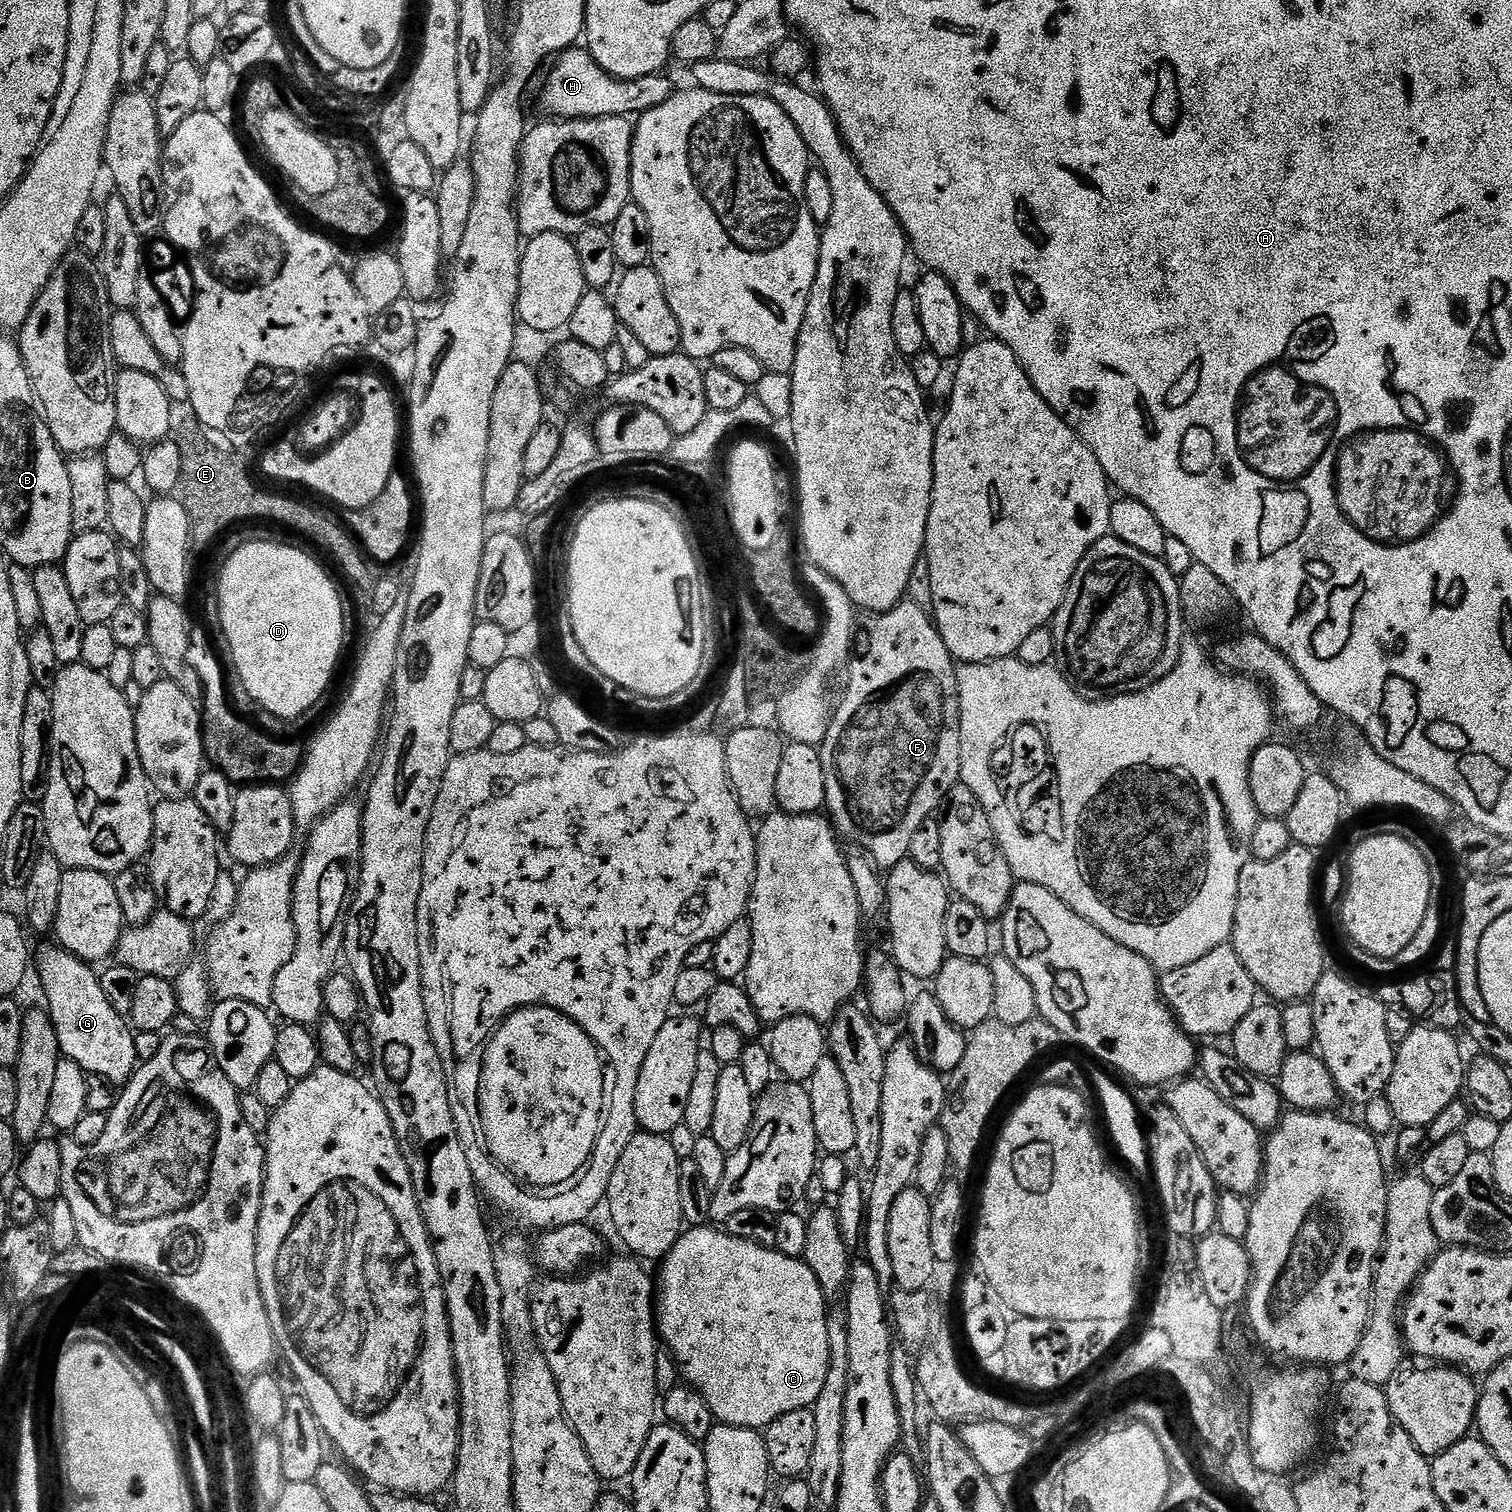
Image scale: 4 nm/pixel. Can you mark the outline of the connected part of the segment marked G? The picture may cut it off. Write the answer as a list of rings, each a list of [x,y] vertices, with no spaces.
[[[59,943],[44,944],[34,952],[34,972],[40,975],[40,984],[44,987],[44,1000],[48,1017],[54,1022],[54,1030],[58,1034],[58,1046],[63,1059],[78,1062],[82,1070],[89,1076],[101,1076],[113,1086],[127,1084],[138,1067],[136,1059],[136,1037],[129,1021],[110,1006],[110,998],[102,991],[97,969],[87,960],[79,960],[70,954]]]

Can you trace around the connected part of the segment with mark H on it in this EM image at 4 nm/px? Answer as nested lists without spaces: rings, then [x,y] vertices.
[[[573,46],[559,53],[547,72],[544,89],[540,92],[540,108],[545,117],[558,120],[589,120],[607,116],[639,118],[643,112],[654,110],[654,106],[662,106],[662,102],[669,100],[674,91],[671,78],[664,72],[646,74],[646,78],[633,80],[619,80],[611,76],[598,66],[598,62],[594,62],[584,46]]]

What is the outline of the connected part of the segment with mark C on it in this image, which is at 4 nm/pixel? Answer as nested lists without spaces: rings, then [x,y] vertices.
[[[692,1226],[681,1232],[678,1242],[674,1242],[674,1246],[665,1254],[659,1265],[660,1280],[658,1276],[658,1287],[654,1292],[656,1330],[663,1347],[668,1349],[676,1360],[679,1375],[700,1392],[702,1398],[706,1398],[706,1406],[710,1406],[719,1423],[763,1430],[778,1418],[782,1418],[782,1414],[790,1414],[790,1410],[811,1408],[816,1403],[818,1394],[822,1394],[822,1385],[826,1383],[826,1374],[830,1370],[830,1308],[822,1294],[822,1286],[818,1286],[818,1278],[814,1278],[814,1270],[810,1270],[810,1266],[806,1266],[803,1259],[795,1260],[775,1248],[746,1242],[746,1238],[734,1238],[727,1230],[720,1229],[719,1232],[712,1227],[716,1226]]]

